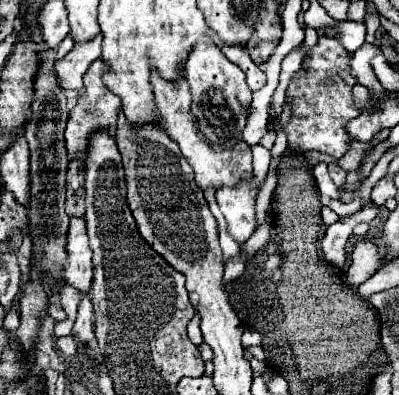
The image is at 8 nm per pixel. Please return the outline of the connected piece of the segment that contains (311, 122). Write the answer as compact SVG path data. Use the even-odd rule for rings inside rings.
M317 29L317 35L317 45L307 51L301 69L291 77L287 87L287 103L291 105L291 119L285 125L287 147L295 153L317 149L333 159L341 159L353 141L353 137L345 131L345 125L361 113L351 95L357 79L351 75L351 53L339 43L339 39L321 29Z

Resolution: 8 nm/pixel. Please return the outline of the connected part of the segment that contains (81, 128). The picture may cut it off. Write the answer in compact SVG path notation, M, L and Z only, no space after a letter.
M97 59L97 61L91 63L91 69L87 71L85 95L77 101L77 105L73 107L73 111L70 111L69 119L67 119L67 129L65 129L67 155L69 155L69 161L73 161L73 159L81 161L81 169L85 167L85 157L87 157L87 147L89 147L91 135L97 133L97 131L115 131L117 115L121 111L119 97L111 95L111 91L103 85L101 75L103 75L103 61Z

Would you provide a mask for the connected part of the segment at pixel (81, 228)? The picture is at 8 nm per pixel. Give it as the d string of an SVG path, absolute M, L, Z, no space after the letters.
M79 217L71 219L67 231L67 261L65 261L65 281L81 293L89 293L93 281L93 263L89 239L85 233L85 221Z

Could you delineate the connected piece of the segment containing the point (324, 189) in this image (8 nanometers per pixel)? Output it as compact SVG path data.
M319 163L319 165L313 167L313 177L315 177L315 185L317 185L317 191L319 191L321 197L325 197L325 199L341 199L341 193L335 187L335 183L331 181L325 163Z

